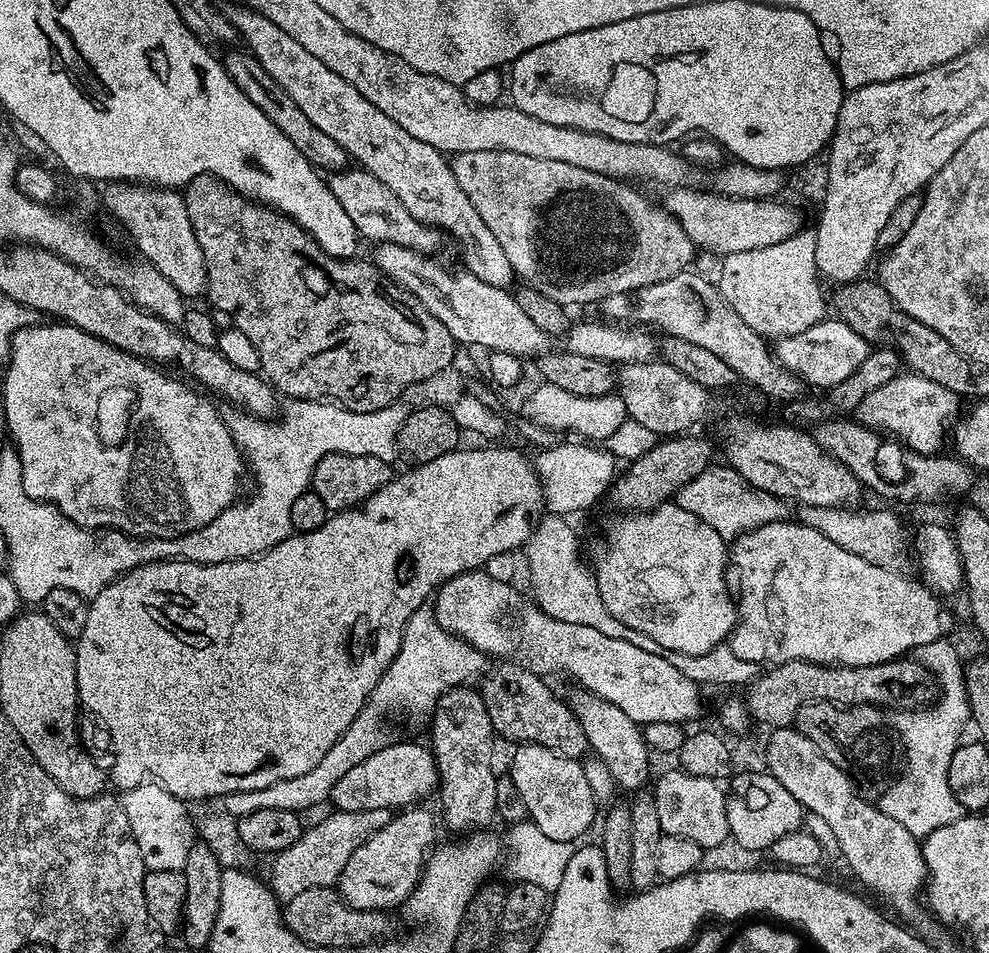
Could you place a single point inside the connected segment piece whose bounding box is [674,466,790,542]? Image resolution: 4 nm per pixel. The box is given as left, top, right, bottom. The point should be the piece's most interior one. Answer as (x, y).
(723, 499)

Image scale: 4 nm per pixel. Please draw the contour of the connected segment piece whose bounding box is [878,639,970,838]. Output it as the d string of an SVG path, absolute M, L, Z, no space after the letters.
M947 639L935 640L918 649L918 659L932 673L938 685L938 695L934 703L927 708L900 710L895 713L894 731L900 738L906 763L898 779L878 798L879 808L886 814L890 814L894 822L902 822L902 826L906 826L906 830L910 830L910 834L914 834L917 838L929 836L934 830L954 822L962 814L958 798L954 798L948 785L948 767L950 758L954 758L954 750L962 743L960 735L964 732L964 723L966 725L969 723L970 713L964 681L964 664L956 653L955 646L948 643Z

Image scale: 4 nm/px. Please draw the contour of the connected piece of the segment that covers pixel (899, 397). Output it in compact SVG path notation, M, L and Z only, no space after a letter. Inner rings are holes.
M899 374L878 390L867 394L854 412L865 427L875 430L885 428L889 437L903 442L914 451L936 454L946 444L946 433L961 411L960 404L961 397L946 390L946 386L938 386L938 382L930 382L930 378Z

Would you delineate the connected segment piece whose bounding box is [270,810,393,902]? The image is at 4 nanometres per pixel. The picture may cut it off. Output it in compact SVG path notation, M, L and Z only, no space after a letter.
M362 810L361 812L333 811L333 816L325 818L321 824L305 827L304 833L286 850L275 857L272 864L272 880L270 887L276 899L287 902L294 894L302 894L302 890L315 888L331 888L339 881L340 875L346 870L350 856L362 842L366 842L382 826L386 826L393 818L389 810Z

